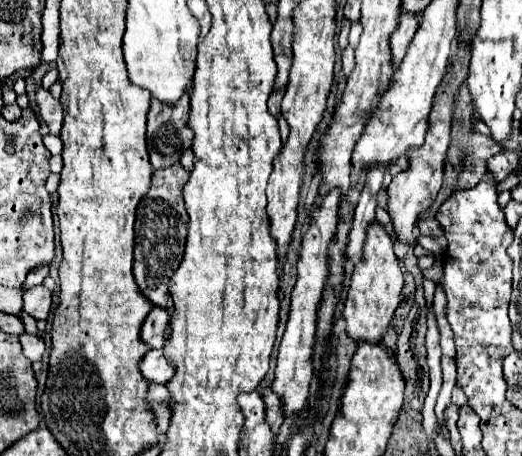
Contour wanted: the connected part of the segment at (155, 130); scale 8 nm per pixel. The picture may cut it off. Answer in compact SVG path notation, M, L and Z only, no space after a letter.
M184 93L178 105L172 107L160 105L156 99L152 99L146 137L150 163L154 169L166 169L170 165L176 165L182 153L190 147L192 133L188 127L188 101L188 93Z

